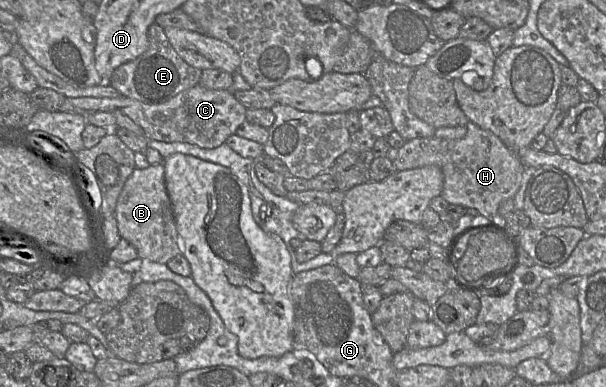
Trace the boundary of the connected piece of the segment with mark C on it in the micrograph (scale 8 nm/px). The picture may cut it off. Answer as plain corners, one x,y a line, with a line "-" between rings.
196,85
180,92
173,98
158,104
147,104
126,96
116,98
66,97
59,111
88,116
95,112
120,110
139,125
147,139
165,143
182,142
201,148
213,149
235,134
246,120
246,108
228,90
206,89

